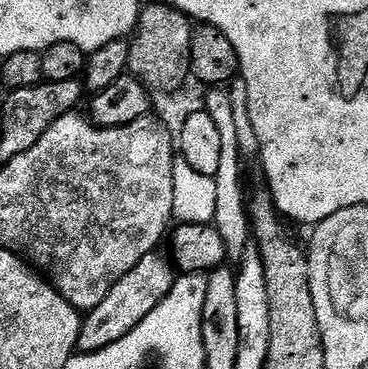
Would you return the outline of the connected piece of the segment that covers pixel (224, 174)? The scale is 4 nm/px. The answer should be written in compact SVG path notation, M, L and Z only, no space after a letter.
M214 86L209 89L206 96L204 111L216 122L220 130L220 170L216 170L214 181L216 182L216 214L213 226L224 238L227 257L234 262L241 261L248 245L252 240L250 230L250 213L248 211L248 192L242 189L242 163L244 157L238 150L236 138L236 122L232 111L232 98L229 91L222 86Z

